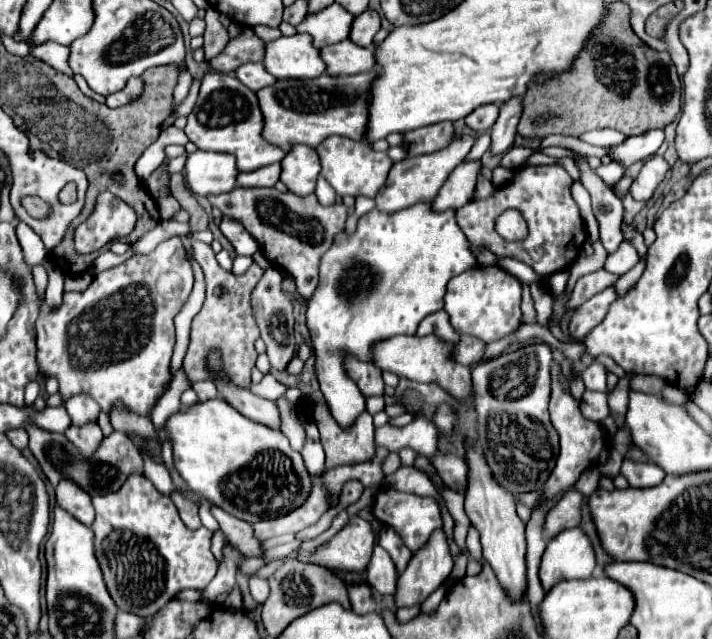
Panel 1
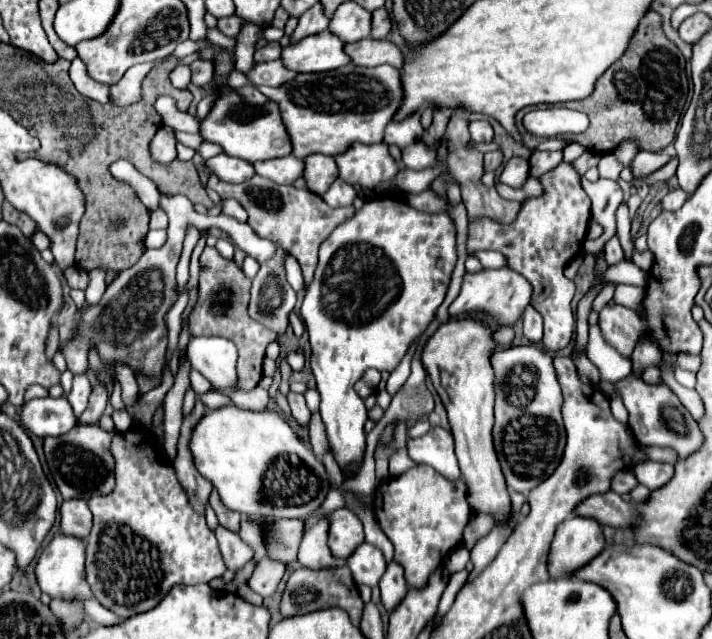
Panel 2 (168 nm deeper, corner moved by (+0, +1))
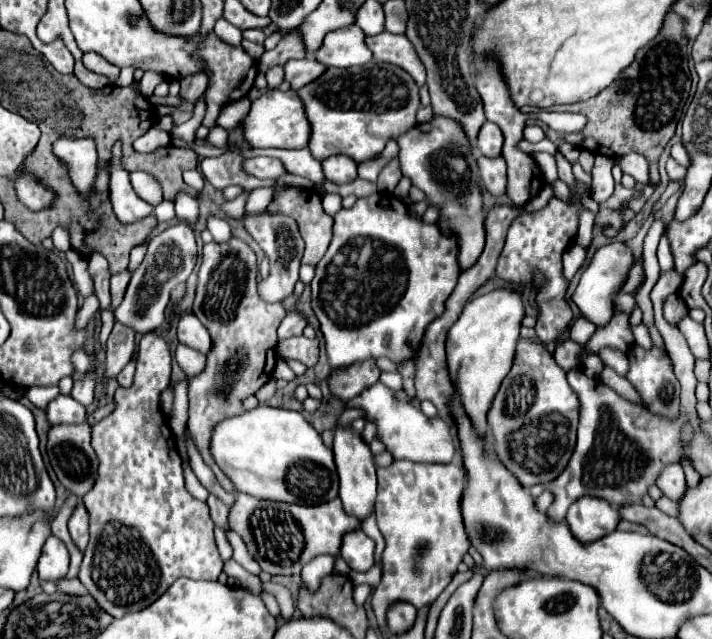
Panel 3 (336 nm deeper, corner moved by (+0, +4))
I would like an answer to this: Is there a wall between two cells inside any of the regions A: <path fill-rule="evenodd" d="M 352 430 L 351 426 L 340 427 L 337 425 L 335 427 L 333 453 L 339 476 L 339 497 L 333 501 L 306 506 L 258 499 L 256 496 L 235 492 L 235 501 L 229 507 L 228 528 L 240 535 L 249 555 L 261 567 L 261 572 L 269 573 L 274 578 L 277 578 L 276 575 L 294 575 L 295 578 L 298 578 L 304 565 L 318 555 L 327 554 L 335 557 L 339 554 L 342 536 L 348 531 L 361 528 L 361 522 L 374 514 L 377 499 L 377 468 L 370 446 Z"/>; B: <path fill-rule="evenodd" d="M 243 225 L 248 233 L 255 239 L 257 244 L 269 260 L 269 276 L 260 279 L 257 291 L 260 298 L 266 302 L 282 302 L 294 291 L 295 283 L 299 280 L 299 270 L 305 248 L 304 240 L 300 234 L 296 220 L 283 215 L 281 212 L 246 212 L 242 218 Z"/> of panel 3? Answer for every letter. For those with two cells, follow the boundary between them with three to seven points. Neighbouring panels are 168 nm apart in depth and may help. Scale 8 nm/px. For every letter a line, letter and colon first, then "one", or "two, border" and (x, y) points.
A: two, border (339, 497), (342, 508), (360, 522)
B: one

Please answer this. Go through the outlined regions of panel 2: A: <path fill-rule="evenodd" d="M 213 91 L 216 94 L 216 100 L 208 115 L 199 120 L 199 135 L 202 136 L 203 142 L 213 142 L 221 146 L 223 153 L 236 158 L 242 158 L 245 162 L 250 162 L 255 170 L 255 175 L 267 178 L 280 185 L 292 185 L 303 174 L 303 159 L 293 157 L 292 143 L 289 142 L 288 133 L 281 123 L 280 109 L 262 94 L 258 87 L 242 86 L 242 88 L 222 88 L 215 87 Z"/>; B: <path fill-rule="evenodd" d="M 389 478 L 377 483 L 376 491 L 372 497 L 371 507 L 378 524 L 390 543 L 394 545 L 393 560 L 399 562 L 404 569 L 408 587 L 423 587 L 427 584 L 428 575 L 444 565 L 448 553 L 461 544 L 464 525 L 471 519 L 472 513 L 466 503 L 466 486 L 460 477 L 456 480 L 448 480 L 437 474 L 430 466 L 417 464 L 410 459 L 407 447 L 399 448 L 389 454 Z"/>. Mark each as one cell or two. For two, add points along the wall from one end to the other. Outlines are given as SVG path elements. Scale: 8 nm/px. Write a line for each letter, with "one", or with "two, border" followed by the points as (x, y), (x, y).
A: two, border (291, 153), (282, 157), (259, 160), (253, 165)
B: two, border (418, 464), (416, 467), (412, 467), (399, 475), (389, 477)

